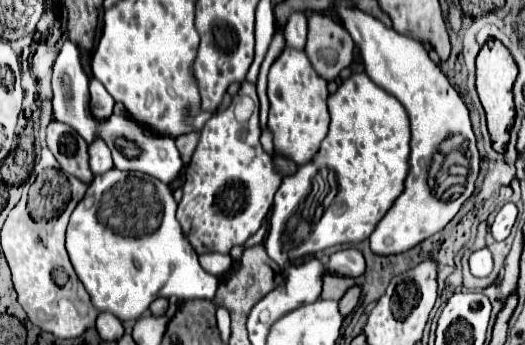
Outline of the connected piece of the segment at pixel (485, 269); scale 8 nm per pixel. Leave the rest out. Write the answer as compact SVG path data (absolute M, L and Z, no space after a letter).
M488 247L478 249L470 255L470 271L476 277L488 277L492 271L492 253L488 251Z

